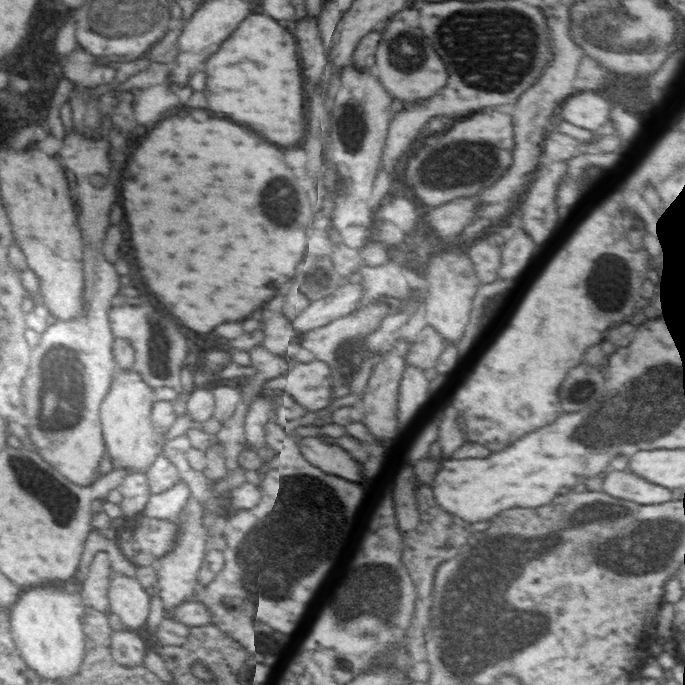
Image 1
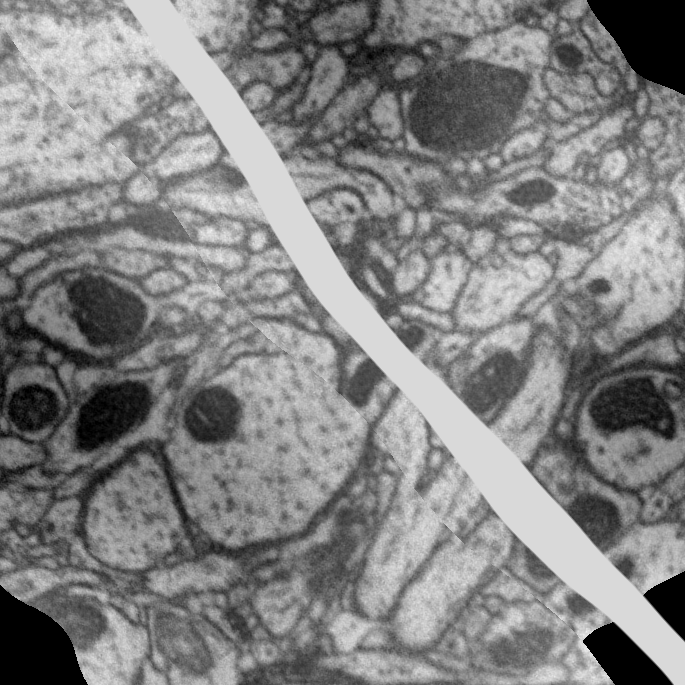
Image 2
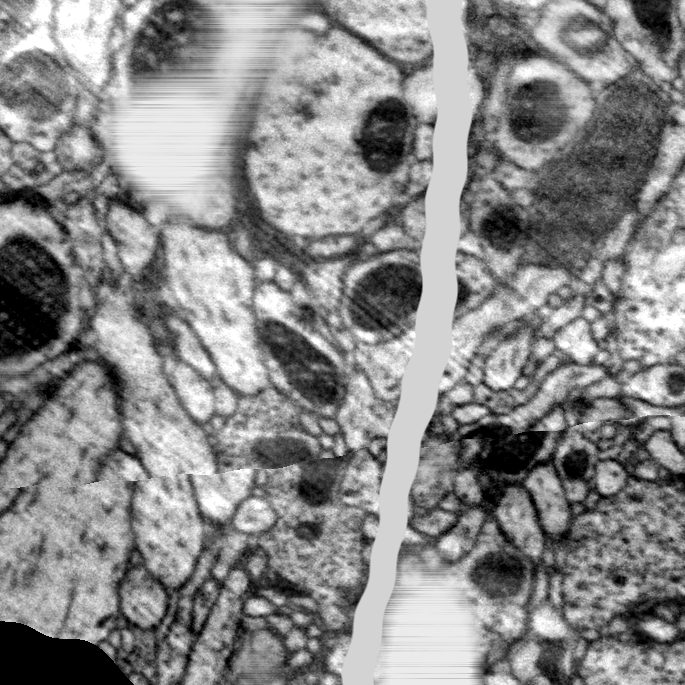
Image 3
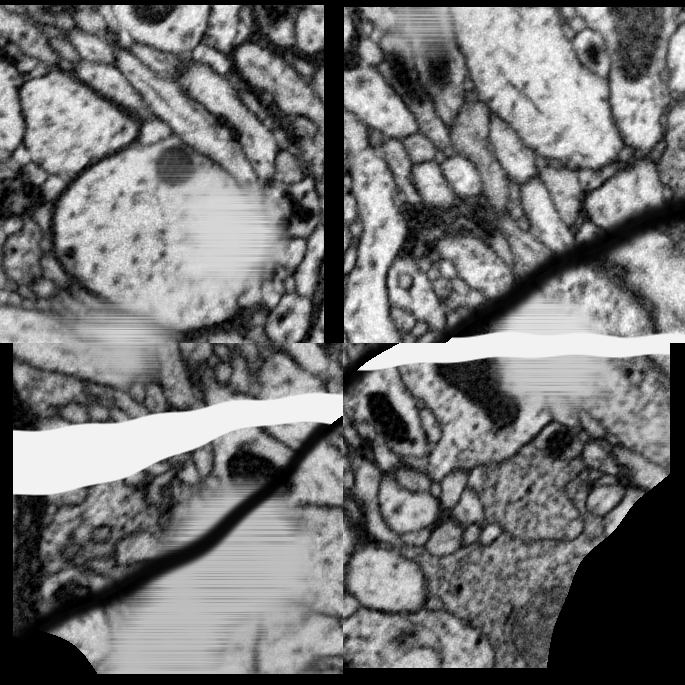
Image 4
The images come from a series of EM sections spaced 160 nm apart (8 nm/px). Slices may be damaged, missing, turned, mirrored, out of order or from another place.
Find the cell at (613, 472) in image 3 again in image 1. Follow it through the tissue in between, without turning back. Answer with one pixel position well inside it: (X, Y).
(659, 393)

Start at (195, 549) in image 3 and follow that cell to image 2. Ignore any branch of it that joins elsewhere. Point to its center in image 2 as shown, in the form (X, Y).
(636, 282)

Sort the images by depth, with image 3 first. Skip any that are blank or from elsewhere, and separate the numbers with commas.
3, 2, 1, 4

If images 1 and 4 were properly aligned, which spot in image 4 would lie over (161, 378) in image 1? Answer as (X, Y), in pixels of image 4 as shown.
(301, 365)

